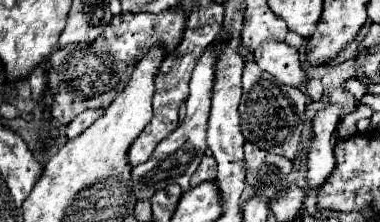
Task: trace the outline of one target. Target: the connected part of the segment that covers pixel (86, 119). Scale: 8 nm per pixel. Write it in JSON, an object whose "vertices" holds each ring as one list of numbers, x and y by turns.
{"vertices":[[98,108,98,110,86,110,86,112,78,114,78,116,66,126,66,136,68,136,68,138,80,136,80,134,82,134,90,124,94,124,94,120,98,120,102,114,104,114,102,108]]}

